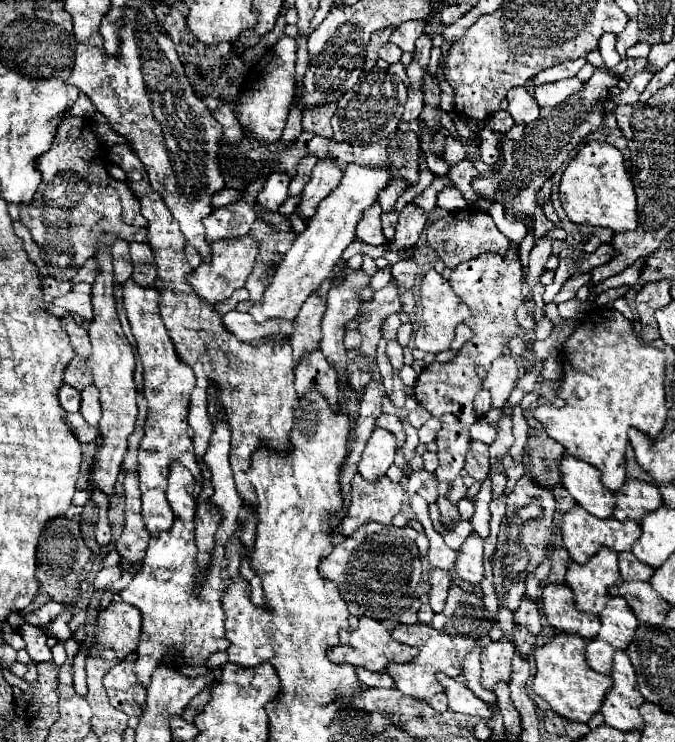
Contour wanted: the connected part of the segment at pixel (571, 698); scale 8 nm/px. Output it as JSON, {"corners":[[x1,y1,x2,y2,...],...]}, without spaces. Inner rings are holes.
{"corners":[[555,635,547,645,537,647,533,655,537,665,537,673,533,677,533,691,543,697,557,715,569,721,589,723,589,719,601,711,607,687,611,687,611,677,595,673,587,665,585,639,579,639,579,635]]}

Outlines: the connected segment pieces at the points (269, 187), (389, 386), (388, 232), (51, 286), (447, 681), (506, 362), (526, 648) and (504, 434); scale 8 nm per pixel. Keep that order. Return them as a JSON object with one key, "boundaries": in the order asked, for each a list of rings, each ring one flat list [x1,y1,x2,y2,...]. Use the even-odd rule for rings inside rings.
{"boundaries":[[[287,173,283,175,269,175,263,191,257,197,255,209,267,209,267,211,277,211,279,205,287,199,287,187,289,187,291,177]],[[381,341,379,347,377,347,377,367,381,371,387,395,391,395,393,393,393,367,391,367,387,355,385,355,385,345,387,345,387,341]],[[391,211,391,213,385,213,381,215,381,221,383,221,383,233,385,233,385,239,387,243,391,243,393,235,395,235,395,223,397,223,397,211]],[[47,277,45,279,45,287,43,287,43,293,45,295,51,295,51,297,63,297,71,291,71,283,63,283,63,281,57,281,53,277]],[[439,673,437,679,445,689,447,703,449,703,451,711,463,713,463,715,473,715,473,717,479,717,479,719,489,719,491,717,491,709,479,697,475,697,463,681,451,679,443,673]],[[501,355,499,359,495,359,495,363,487,371,487,379,483,381,483,389,491,393,493,407,503,407,517,383,517,377,517,361,511,355]],[[519,627,519,629,515,631,515,645,517,645,517,647,523,647,523,657,527,657,527,655,533,651,535,641,537,641,537,637,531,635,525,627]],[[505,403,503,407,503,415,497,421,497,437,495,441,489,445,489,453,491,453,491,469,499,469,503,471,503,455,509,451,509,447,513,445,513,435,511,435,511,407,509,403]]]}

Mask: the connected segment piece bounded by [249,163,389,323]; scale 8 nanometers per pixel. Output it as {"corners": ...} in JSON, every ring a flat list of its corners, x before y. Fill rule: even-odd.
{"corners":[[355,163,347,165,339,187,335,187,331,195,327,195,319,203,317,213,307,221,305,231,295,239,291,249,283,255,283,261,279,263,271,285,265,289,263,299,253,303,253,307,249,309,249,313,257,323,263,323,275,317,293,321,299,315,301,305,329,277,341,253,355,239,355,225,359,223,363,211,375,203,379,191,385,189,387,183,389,183,387,169,371,169]]}

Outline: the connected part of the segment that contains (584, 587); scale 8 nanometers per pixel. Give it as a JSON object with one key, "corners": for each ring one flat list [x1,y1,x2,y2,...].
{"corners":[[607,547,595,553,585,565,571,563,567,571,567,585,575,595,575,607,597,617,603,613,609,589,617,587,621,581,623,577,617,567,617,555]]}

